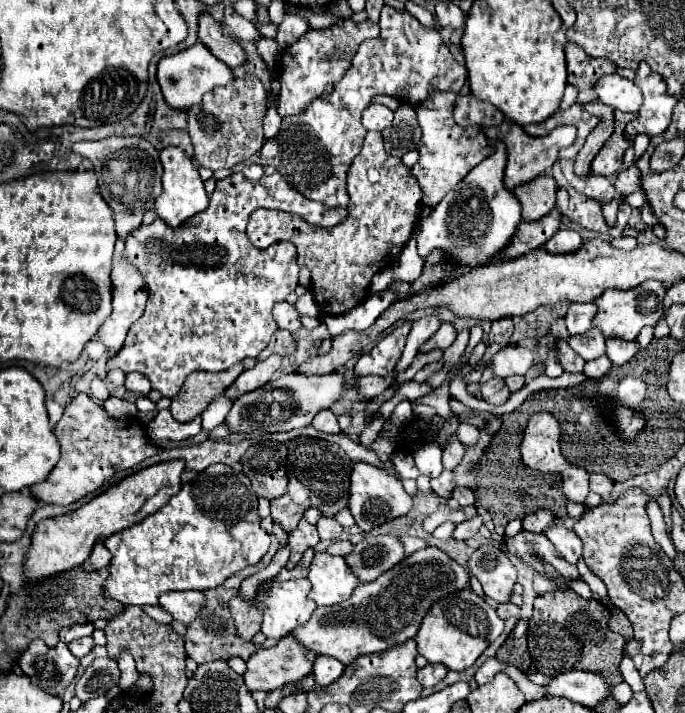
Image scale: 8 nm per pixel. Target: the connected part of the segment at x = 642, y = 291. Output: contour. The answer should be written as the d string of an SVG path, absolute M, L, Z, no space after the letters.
M645 281L631 291L605 291L597 303L597 313L593 325L601 329L605 339L625 339L633 341L645 325L655 325L663 315L663 295L665 287L659 281Z

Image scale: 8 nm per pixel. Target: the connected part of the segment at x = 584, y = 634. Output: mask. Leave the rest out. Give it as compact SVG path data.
M555 589L535 599L535 611L529 619L529 653L539 673L555 677L563 671L597 671L607 683L621 683L619 663L623 659L625 639L609 631L609 609L595 599L583 599L571 589Z

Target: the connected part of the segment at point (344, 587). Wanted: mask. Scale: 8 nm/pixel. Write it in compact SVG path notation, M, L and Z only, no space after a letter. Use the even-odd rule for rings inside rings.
M317 553L313 557L307 579L313 585L309 599L315 601L319 607L337 605L349 599L353 589L359 585L345 559L333 557L329 553Z

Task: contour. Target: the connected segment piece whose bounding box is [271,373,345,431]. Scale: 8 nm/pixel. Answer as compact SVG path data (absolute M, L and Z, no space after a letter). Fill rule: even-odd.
M287 373L271 381L271 385L281 387L281 389L291 389L295 403L299 403L299 411L283 422L281 431L310 425L321 409L329 409L335 401L341 399L345 391L341 373L329 373L329 375Z

